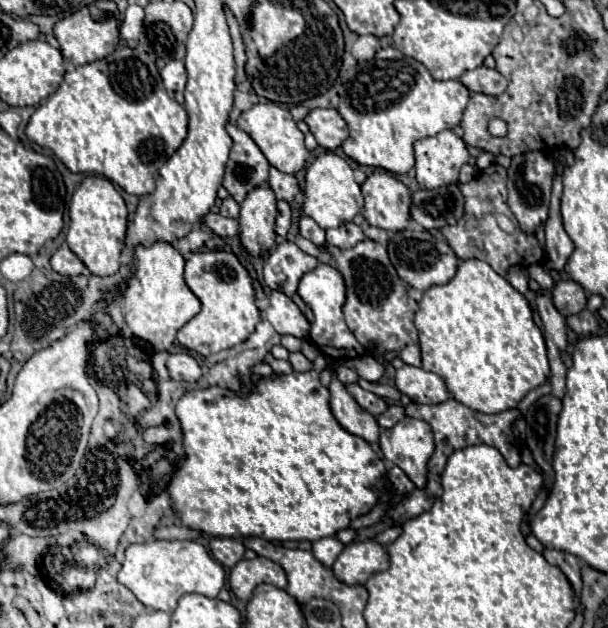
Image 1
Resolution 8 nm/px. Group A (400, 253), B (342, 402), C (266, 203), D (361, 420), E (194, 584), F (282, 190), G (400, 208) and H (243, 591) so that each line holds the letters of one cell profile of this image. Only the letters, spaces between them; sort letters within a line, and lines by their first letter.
A
B D
C
E
F
G
H

